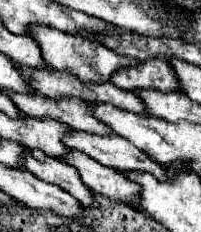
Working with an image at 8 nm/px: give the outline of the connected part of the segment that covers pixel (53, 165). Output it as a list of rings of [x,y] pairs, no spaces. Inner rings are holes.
[[[29,150],[25,156],[25,168],[33,172],[37,178],[61,186],[61,190],[69,192],[73,198],[81,202],[81,206],[89,206],[93,202],[93,192],[81,182],[77,170],[57,158],[43,154],[41,150]]]

